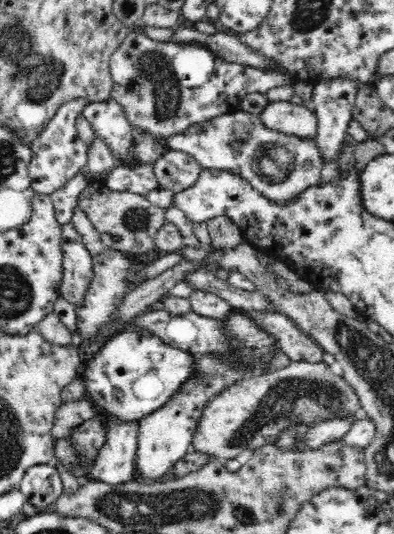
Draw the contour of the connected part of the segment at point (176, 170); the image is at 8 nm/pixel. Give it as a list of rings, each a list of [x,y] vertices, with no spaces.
[[[167,150],[153,163],[159,186],[175,194],[192,187],[201,171],[201,165],[183,151]]]

